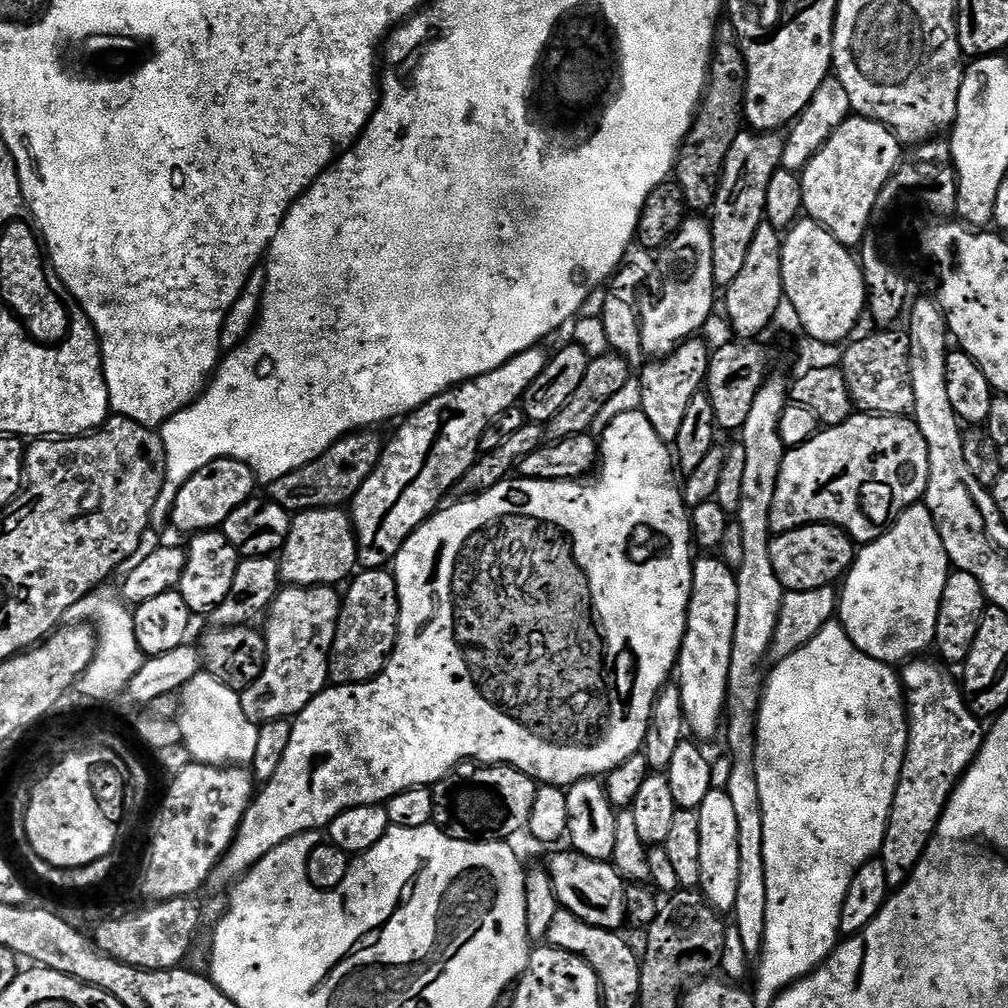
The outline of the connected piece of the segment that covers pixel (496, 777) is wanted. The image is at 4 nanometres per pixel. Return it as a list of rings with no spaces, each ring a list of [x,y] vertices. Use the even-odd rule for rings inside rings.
[[[468,766],[453,771],[431,785],[434,794],[432,823],[459,840],[483,842],[489,838],[512,838],[508,836],[527,829],[537,787],[533,777],[507,766]]]

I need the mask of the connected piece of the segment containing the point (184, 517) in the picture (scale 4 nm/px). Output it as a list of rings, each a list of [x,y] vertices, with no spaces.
[[[241,460],[210,462],[210,466],[202,466],[202,470],[198,470],[198,474],[191,476],[178,490],[170,517],[171,527],[176,527],[180,532],[188,532],[187,534],[219,529],[226,518],[230,518],[230,514],[242,506],[242,502],[252,499],[257,488],[256,475]]]

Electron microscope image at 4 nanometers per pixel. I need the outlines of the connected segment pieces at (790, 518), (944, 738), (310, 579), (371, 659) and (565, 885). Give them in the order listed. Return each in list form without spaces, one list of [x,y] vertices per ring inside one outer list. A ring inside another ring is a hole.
[[[853,414],[841,425],[833,428],[824,428],[811,436],[805,444],[785,451],[782,470],[778,474],[778,490],[774,490],[774,506],[770,510],[770,526],[773,533],[789,532],[795,528],[801,528],[807,524],[833,524],[841,528],[844,533],[857,545],[863,546],[877,540],[891,524],[900,517],[912,504],[921,503],[924,499],[924,491],[930,478],[930,456],[927,453],[926,440],[916,421],[908,416],[877,416],[875,414]]]
[[[913,658],[903,665],[902,687],[908,713],[908,745],[902,762],[902,774],[898,778],[898,790],[894,794],[894,806],[890,810],[886,838],[880,847],[878,858],[886,866],[886,882],[889,889],[901,888],[910,878],[914,866],[922,858],[934,830],[944,813],[944,807],[952,796],[956,784],[972,763],[984,744],[985,725],[973,714],[964,700],[961,685],[951,676],[949,669],[939,659]]]
[[[343,507],[295,513],[290,534],[278,553],[278,559],[280,578],[285,585],[294,588],[330,588],[340,586],[340,583],[343,585],[357,571],[360,559],[351,515]]]
[[[364,568],[351,577],[347,588],[348,593],[345,591],[340,601],[340,617],[328,659],[328,679],[333,685],[365,684],[380,676],[398,638],[400,603],[396,578],[391,571]]]
[[[565,850],[556,852],[549,858],[546,871],[552,880],[560,907],[570,910],[570,914],[578,914],[578,918],[582,918],[582,922],[590,922],[590,926],[602,926],[611,932],[625,927],[626,881],[612,863],[606,860],[591,860],[580,852]]]

